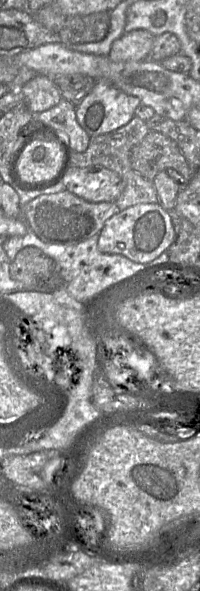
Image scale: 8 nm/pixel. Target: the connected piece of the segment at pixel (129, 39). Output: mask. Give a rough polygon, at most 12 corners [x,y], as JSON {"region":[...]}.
{"region":[[143,29],[112,43],[114,62],[149,58],[154,38]]}

